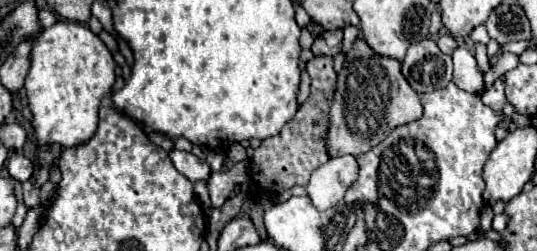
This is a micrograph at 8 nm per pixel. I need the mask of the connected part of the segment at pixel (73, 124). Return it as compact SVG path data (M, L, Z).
M60 20L42 30L36 40L36 50L32 50L32 66L24 84L38 142L74 148L90 140L98 126L100 102L110 92L112 84L114 58L88 26Z

